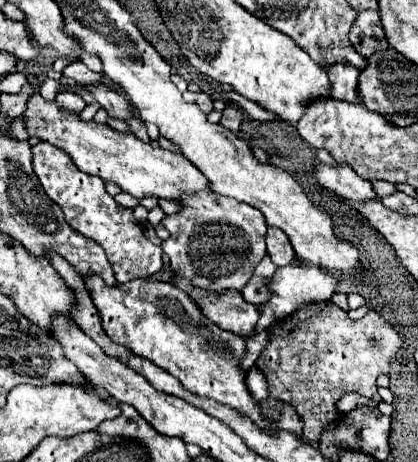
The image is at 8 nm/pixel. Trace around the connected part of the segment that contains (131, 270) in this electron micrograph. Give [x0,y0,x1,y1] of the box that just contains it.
[32,143,162,283]

